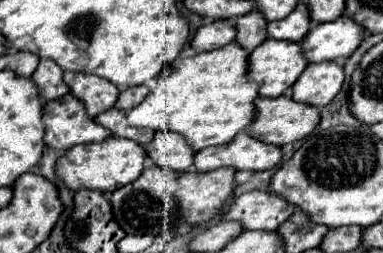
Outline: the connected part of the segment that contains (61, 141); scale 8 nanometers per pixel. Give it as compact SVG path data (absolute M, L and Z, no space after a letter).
M74 94L60 100L46 102L44 106L46 122L46 144L58 152L66 152L76 144L100 142L112 136L112 132L100 126L94 118L88 116L84 102Z

